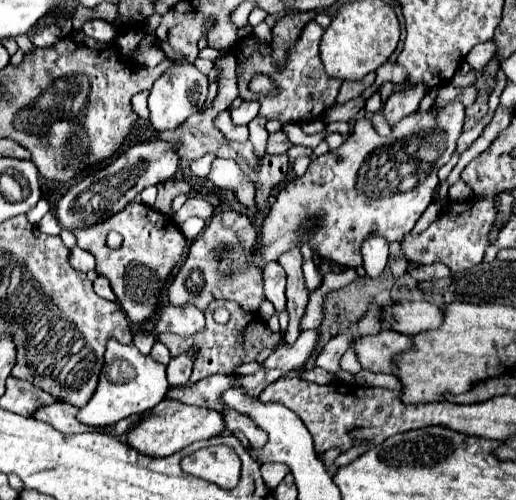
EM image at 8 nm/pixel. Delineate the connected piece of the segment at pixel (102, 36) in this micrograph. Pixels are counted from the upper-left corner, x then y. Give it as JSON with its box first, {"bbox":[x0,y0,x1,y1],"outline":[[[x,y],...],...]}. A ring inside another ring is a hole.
{"bbox":[84,20,118,42],"outline":[[[90,20],[84,24],[84,34],[98,42],[114,42],[118,38],[118,28],[106,20]]]}

